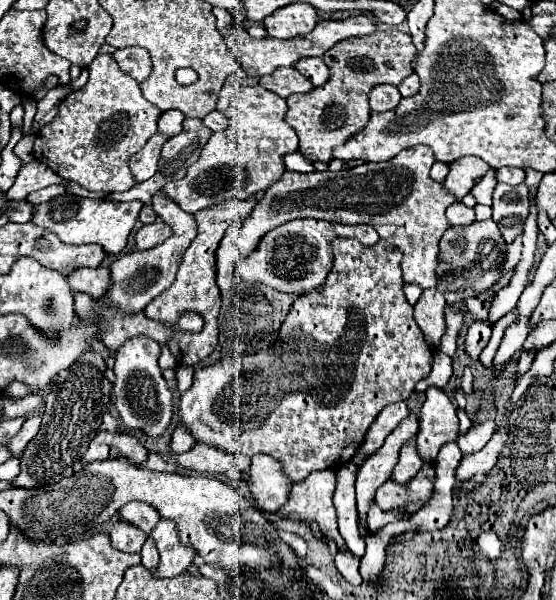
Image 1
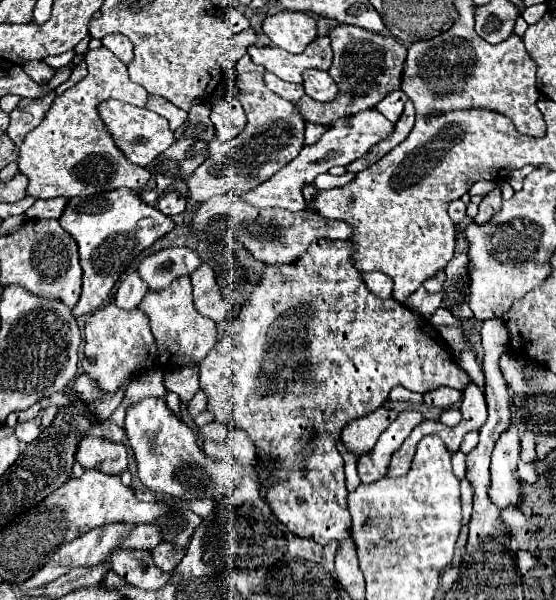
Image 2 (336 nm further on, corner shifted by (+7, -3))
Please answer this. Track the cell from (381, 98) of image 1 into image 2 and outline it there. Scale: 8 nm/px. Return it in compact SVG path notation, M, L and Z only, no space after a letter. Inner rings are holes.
M395 90L395 92L387 94L387 96L379 102L379 106L377 106L375 110L379 110L387 120L391 120L391 122L395 124L395 122L399 120L401 112L403 112L403 104L405 104L405 100L407 100L405 92Z

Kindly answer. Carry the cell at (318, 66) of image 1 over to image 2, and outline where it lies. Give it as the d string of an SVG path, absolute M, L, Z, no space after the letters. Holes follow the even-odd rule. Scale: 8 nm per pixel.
M315 68L303 72L303 86L305 94L319 102L329 102L337 94L337 84L333 82L333 78L327 72Z

